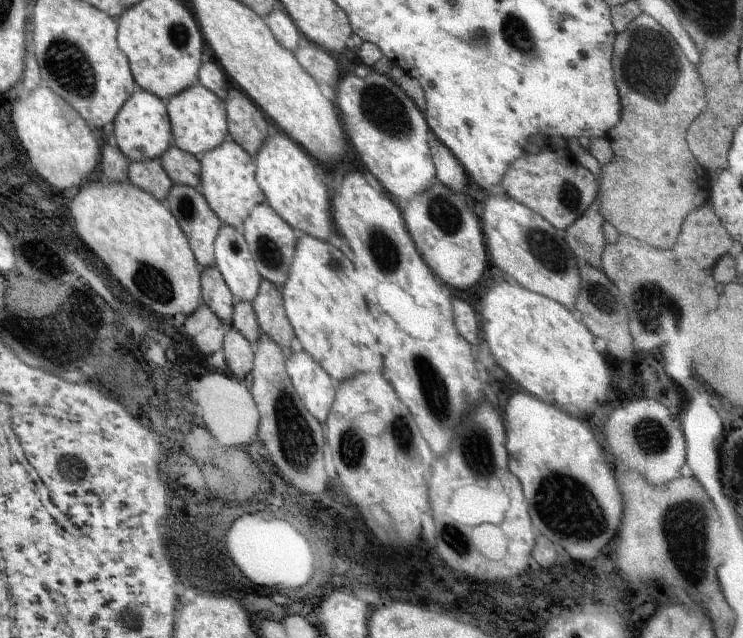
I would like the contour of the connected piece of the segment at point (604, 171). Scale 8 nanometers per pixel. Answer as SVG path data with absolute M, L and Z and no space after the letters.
M644 13L631 21L623 33L616 33L613 76L622 104L622 118L606 134L613 158L610 163L600 166L599 214L618 235L630 236L654 249L672 249L684 218L710 200L710 174L698 164L686 144L688 127L707 107L702 80L674 37L652 16Z

